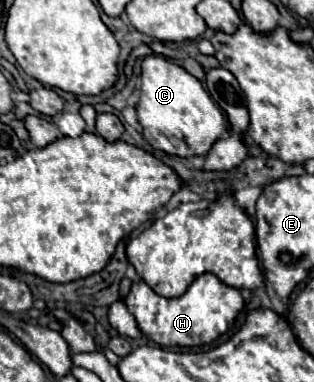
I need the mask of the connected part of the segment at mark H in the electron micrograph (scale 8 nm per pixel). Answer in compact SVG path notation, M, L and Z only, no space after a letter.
M204 273L196 277L184 295L174 299L156 295L144 281L132 283L124 303L136 317L144 337L152 339L154 343L162 347L198 347L216 341L234 325L236 315L244 307L244 297L240 289L222 283L214 273Z

